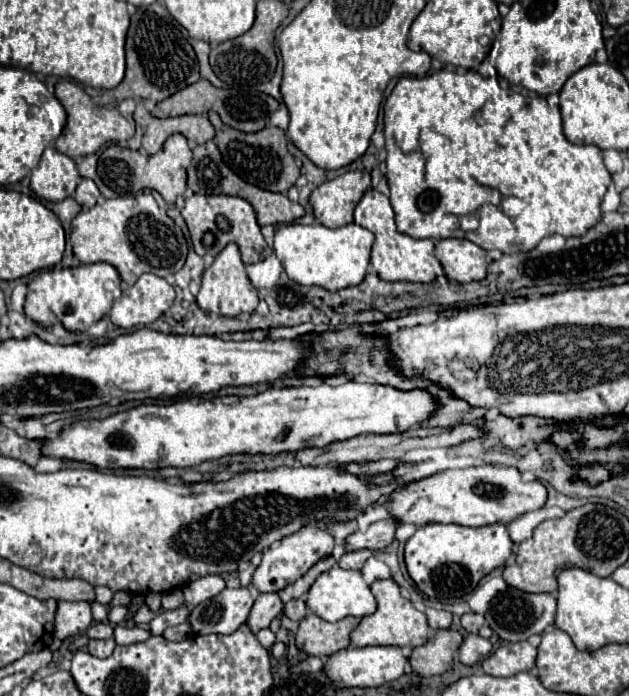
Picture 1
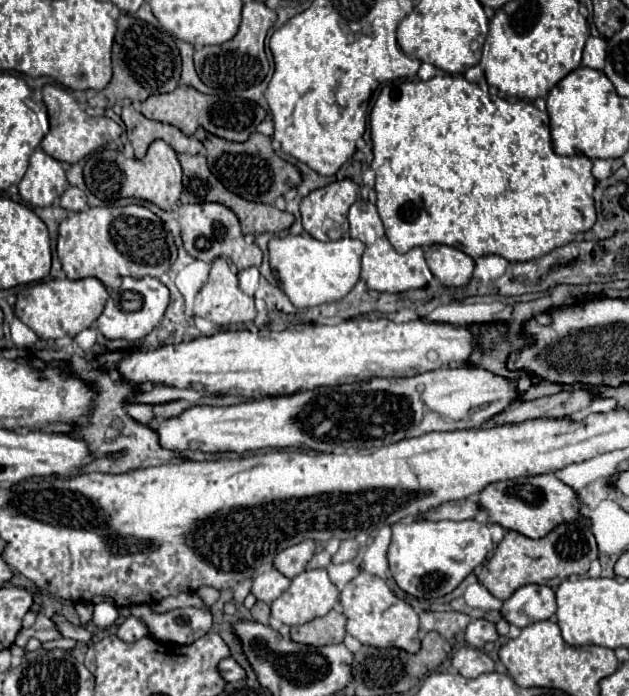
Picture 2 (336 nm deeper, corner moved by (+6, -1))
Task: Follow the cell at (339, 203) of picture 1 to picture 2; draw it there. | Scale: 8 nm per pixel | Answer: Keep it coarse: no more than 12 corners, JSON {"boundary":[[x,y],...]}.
{"boundary":[[352,179],[312,191],[300,203],[304,229],[318,241],[348,233],[358,197]]}

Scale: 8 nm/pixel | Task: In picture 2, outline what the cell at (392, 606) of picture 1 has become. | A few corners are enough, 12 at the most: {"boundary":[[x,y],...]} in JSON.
{"boundary":[[380,577],[342,589],[346,631],[372,647],[420,649],[418,615]]}

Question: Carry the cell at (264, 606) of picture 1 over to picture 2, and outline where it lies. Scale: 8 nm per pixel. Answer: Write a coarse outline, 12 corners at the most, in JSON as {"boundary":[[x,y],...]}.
{"boundary":[[270,569],[254,579],[258,601],[272,603],[290,587],[290,579]]}

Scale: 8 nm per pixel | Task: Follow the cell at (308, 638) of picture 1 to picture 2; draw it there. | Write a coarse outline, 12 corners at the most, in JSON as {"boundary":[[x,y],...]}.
{"boundary":[[328,615],[292,627],[304,645],[334,645],[346,635],[346,617]]}

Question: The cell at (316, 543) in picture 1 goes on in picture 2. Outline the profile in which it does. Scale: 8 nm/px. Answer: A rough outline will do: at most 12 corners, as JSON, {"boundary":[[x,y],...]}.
{"boundary":[[302,541],[276,555],[274,567],[288,579],[306,569],[314,541]]}

